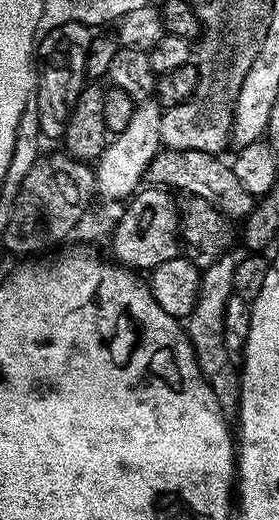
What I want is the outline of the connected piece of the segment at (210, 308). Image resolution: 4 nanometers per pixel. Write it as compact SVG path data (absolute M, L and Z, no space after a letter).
M221 255L216 262L200 274L200 286L198 297L192 308L192 313L186 319L186 332L192 350L196 356L198 367L210 385L210 391L214 391L214 399L218 399L218 407L226 415L232 415L240 407L240 371L237 362L226 351L224 342L224 316L226 315L226 303L233 297L234 267L237 263L235 256Z

